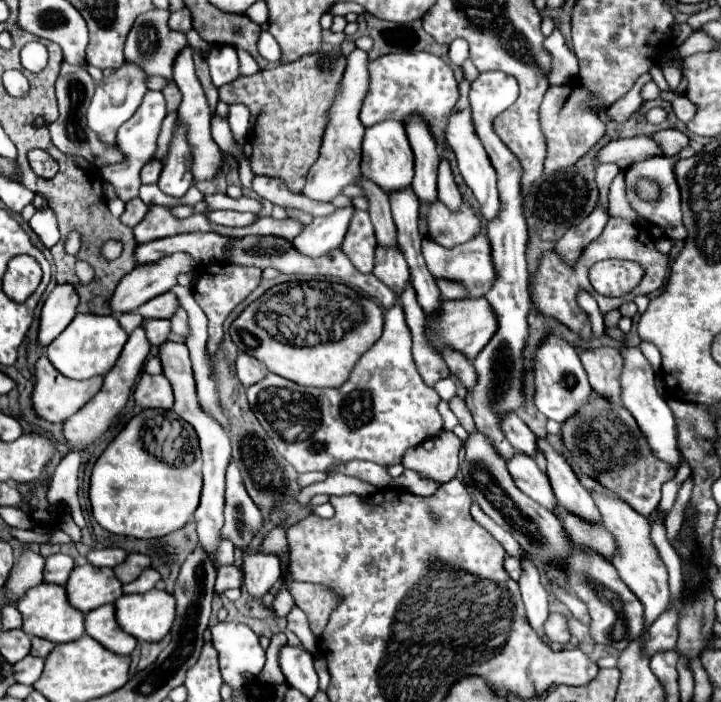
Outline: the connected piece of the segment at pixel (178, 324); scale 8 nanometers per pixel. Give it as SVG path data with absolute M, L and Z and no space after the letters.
M178 306L178 312L174 312L174 316L170 318L170 322L172 322L172 332L174 334L178 334L182 338L188 334L188 318L186 318L184 308Z

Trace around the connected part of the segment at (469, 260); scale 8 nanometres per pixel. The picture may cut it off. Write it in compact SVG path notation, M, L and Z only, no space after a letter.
M476 236L474 240L468 240L466 244L460 244L458 248L450 248L450 250L430 240L422 240L422 254L434 278L462 284L470 298L480 298L492 288L492 280L496 274L494 274L494 264L490 260L490 244L486 236Z

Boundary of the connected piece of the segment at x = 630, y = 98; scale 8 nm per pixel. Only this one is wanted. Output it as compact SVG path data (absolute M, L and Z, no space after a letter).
M649 73L640 76L638 82L634 84L634 88L632 88L622 100L618 100L618 102L608 110L608 118L620 124L620 122L624 122L630 114L634 114L634 112L640 108L640 104L644 102L642 96L640 96L640 90L642 90L642 86L644 86L648 80L652 80Z

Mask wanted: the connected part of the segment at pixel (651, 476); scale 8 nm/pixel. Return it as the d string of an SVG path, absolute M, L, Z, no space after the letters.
M594 390L586 406L582 406L582 412L570 416L570 420L562 424L562 440L582 474L600 480L604 488L614 492L642 516L650 516L658 508L662 484L676 476L670 464L662 464L662 460L650 452L634 416L630 416L622 404L610 404L606 396L598 396Z

